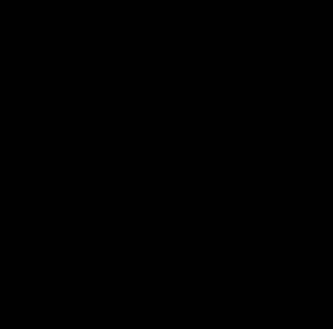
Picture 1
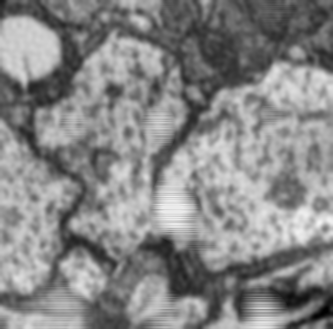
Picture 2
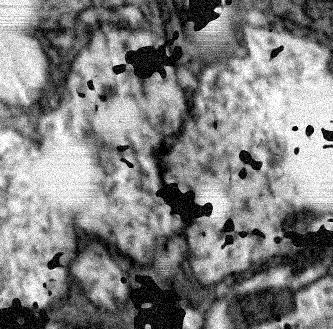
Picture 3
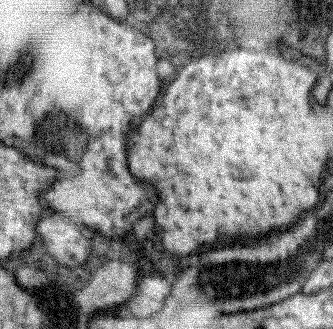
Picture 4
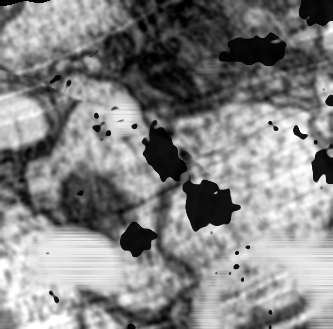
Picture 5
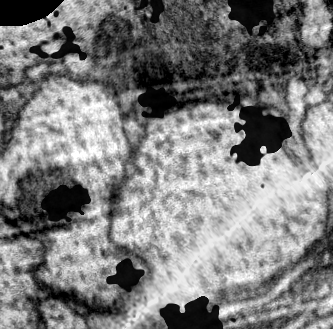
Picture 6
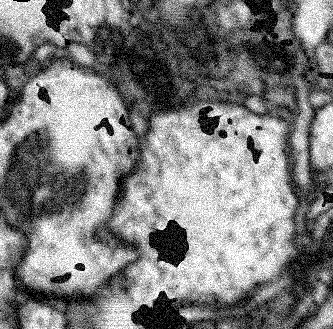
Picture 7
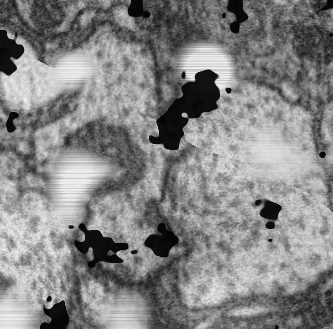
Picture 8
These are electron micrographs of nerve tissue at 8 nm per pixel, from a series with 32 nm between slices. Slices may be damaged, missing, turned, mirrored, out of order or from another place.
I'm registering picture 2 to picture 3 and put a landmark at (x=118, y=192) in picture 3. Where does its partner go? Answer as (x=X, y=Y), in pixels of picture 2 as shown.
(x=110, y=205)

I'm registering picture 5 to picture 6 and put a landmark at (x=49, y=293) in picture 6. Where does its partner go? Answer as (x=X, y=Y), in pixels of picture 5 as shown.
(x=93, y=301)

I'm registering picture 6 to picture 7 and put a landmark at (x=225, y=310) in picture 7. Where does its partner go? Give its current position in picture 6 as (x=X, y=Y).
(x=255, y=301)

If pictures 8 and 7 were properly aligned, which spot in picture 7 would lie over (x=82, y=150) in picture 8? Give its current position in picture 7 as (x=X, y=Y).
(x=28, y=161)

